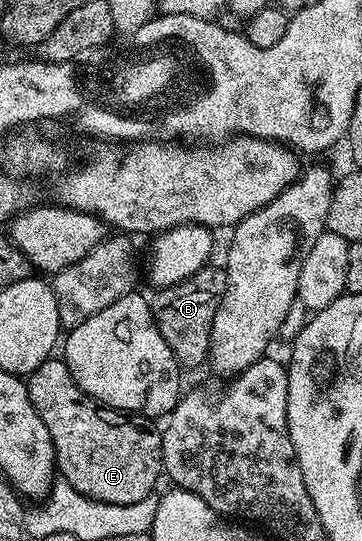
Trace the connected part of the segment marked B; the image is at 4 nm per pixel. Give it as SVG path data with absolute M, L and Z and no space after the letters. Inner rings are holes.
M207 266L196 270L196 274L187 280L180 281L167 288L159 288L152 296L152 311L154 321L174 357L178 359L183 369L198 368L210 359L210 339L212 338L212 324L216 318L218 304L222 295L226 293L225 267Z

